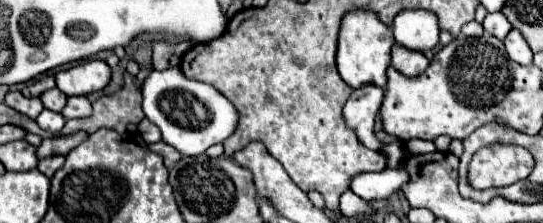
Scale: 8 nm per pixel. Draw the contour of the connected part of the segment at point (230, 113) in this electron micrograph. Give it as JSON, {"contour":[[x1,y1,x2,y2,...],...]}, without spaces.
{"contour":[[180,65,148,75,142,83,142,109,146,119,160,129,162,141,182,155,202,155,208,147,224,143,234,133,238,121,234,105,222,93,216,93,210,85,188,79]]}

